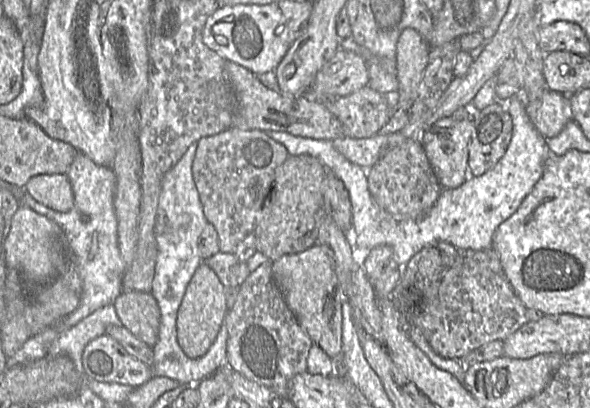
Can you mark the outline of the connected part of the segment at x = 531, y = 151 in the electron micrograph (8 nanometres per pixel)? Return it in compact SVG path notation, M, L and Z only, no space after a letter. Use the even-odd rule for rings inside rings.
M523 96L506 103L513 130L503 157L485 174L469 178L461 187L443 190L427 215L418 220L396 219L381 209L372 199L368 187L367 170L350 162L333 145L333 141L294 136L286 132L265 131L272 139L285 146L289 156L310 155L319 159L327 170L346 187L352 205L352 227L357 235L357 246L369 252L374 247L391 247L399 268L427 246L447 242L457 249L482 250L492 248L492 238L498 226L516 212L524 198L540 179L544 163L549 157L546 139L531 124Z

